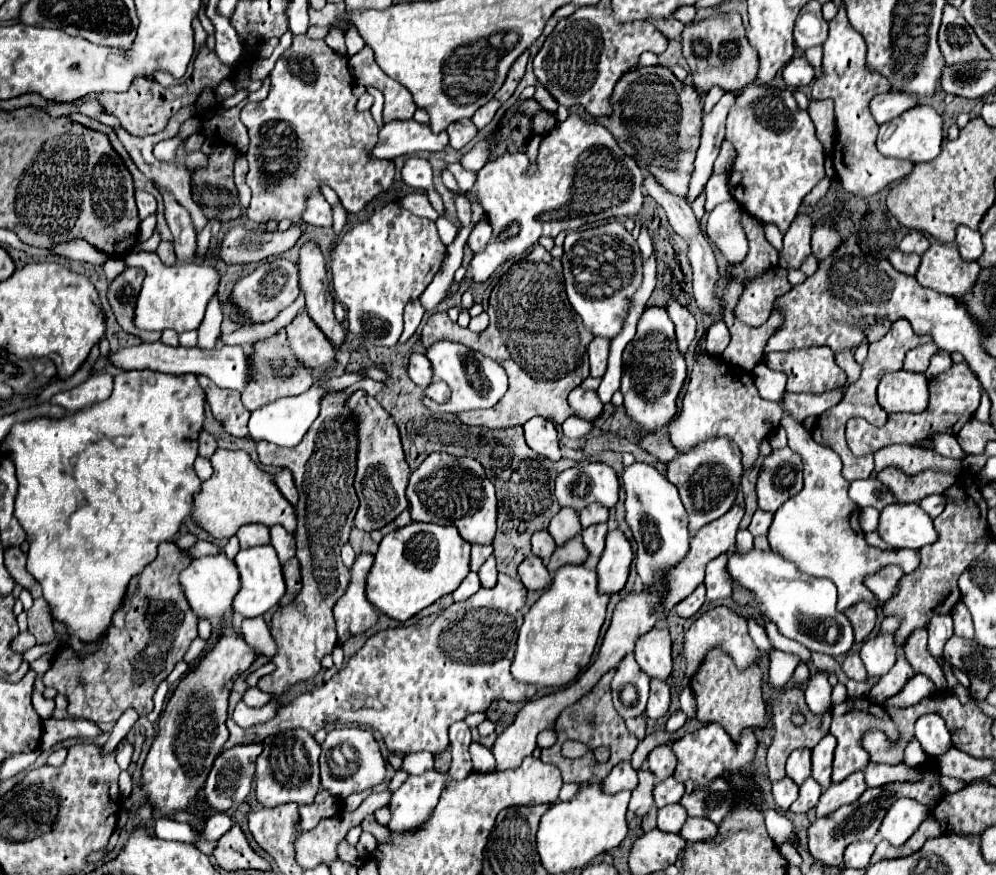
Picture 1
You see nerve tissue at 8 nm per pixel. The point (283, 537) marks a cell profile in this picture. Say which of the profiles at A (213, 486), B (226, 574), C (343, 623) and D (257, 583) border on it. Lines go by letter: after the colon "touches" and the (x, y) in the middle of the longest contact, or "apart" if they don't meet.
A: touches (284, 527)
B: apart
C: apart
D: touches (276, 553)

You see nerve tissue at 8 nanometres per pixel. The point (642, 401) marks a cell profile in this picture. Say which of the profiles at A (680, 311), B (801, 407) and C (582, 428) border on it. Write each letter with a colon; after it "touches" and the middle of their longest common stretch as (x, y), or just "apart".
A: touches (674, 331)
B: touches (671, 419)
C: apart

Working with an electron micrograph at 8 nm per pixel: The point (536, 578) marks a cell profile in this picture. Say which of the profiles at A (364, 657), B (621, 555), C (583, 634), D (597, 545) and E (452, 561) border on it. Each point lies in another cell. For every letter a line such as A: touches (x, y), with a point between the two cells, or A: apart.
A: touches (522, 584)
B: apart
C: touches (549, 583)
D: apart
E: apart

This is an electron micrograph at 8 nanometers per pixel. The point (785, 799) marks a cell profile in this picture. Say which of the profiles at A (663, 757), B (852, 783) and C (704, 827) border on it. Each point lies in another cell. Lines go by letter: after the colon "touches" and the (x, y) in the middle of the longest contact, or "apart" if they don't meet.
A: apart
B: apart
C: apart

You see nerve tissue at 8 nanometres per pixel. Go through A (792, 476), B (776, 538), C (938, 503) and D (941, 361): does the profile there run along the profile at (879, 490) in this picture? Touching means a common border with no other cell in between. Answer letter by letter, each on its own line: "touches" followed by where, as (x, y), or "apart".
A: apart
B: touches (851, 499)
C: apart
D: apart

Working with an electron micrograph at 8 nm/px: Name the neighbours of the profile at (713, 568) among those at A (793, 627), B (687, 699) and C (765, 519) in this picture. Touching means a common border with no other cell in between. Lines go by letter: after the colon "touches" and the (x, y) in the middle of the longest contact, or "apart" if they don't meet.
A: touches (728, 576)
B: apart
C: apart

